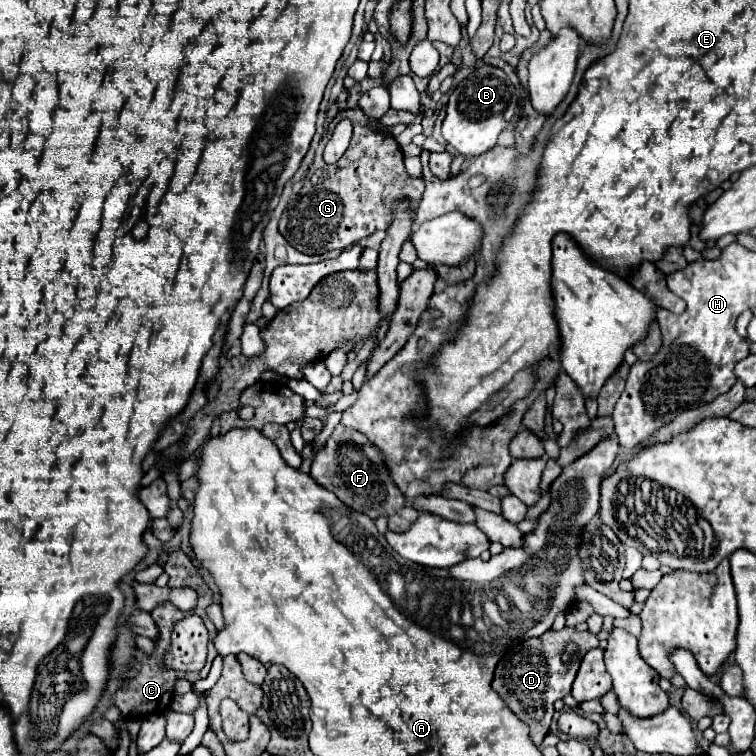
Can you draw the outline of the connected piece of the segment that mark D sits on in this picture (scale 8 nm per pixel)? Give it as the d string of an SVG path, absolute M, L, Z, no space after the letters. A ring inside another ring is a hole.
M564 626L562 630L548 630L540 638L528 638L518 644L518 648L506 654L494 672L492 688L500 694L500 698L510 706L510 710L528 724L530 738L536 746L548 734L552 714L554 714L554 700L564 698L572 690L572 682L580 668L580 660L584 654L598 646L598 638L592 632L578 632L572 626Z

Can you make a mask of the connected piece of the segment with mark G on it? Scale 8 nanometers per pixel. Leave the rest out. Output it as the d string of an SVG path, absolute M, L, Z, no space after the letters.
M358 106L346 110L344 116L350 118L354 124L354 136L348 150L336 164L320 164L320 160L316 158L304 178L300 192L296 194L296 198L292 198L290 206L284 210L280 218L280 234L288 240L288 244L292 244L296 250L304 254L326 254L330 250L344 250L378 230L386 230L392 222L392 204L406 196L410 198L412 206L418 208L424 192L424 180L412 178L406 172L404 154L392 134L372 130L368 126L366 114Z

